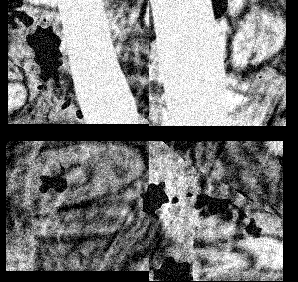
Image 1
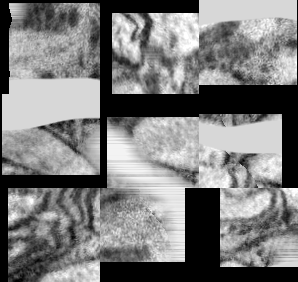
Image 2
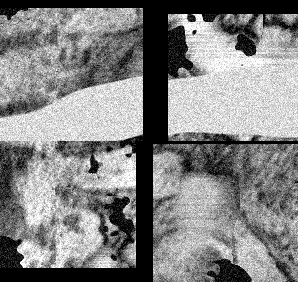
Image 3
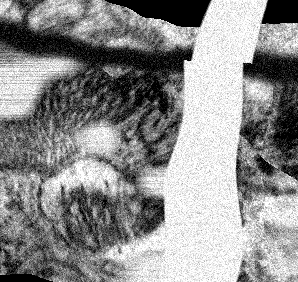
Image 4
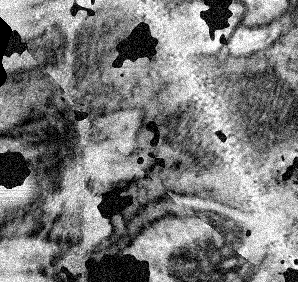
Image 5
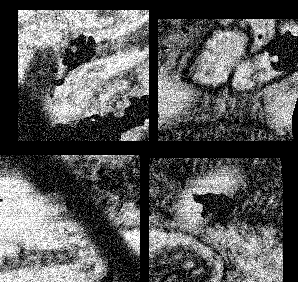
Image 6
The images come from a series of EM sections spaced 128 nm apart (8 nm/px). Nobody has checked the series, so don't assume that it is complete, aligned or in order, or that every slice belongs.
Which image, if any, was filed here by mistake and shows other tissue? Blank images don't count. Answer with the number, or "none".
none

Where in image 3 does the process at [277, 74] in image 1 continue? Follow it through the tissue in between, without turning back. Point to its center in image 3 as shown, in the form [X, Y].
[158, 175]

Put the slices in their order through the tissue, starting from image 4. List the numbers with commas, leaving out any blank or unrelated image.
4, 6, 5, 3, 2, 1

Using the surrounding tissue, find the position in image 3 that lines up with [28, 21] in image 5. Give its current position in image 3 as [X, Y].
[10, 26]

